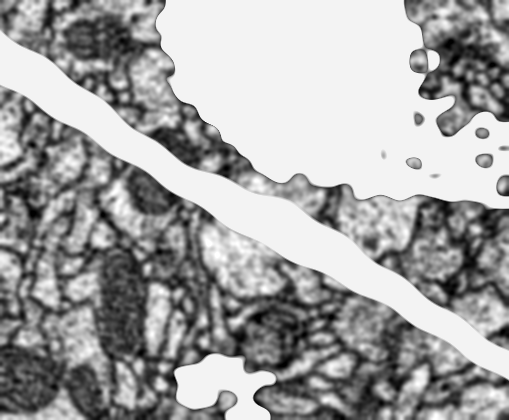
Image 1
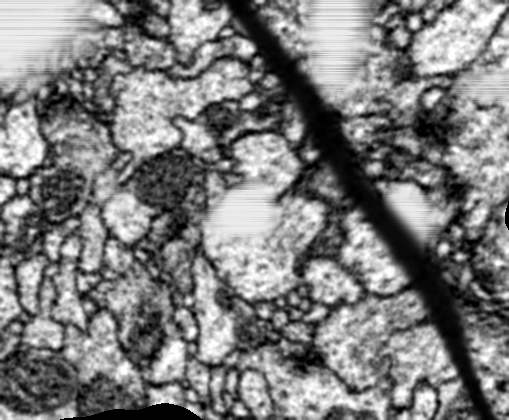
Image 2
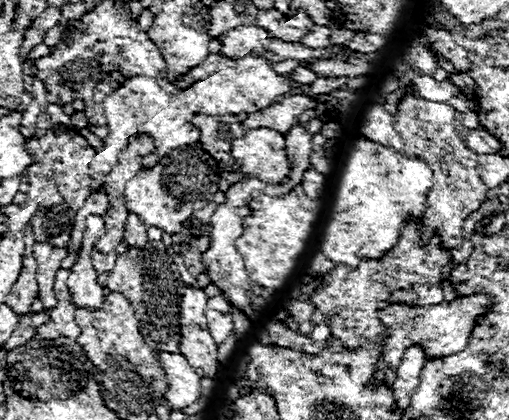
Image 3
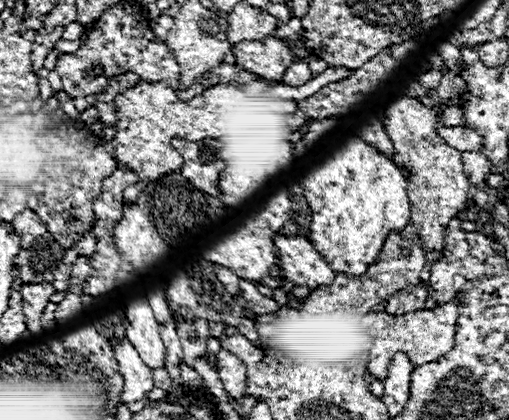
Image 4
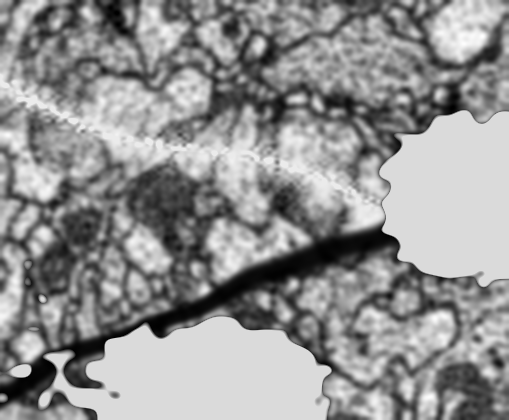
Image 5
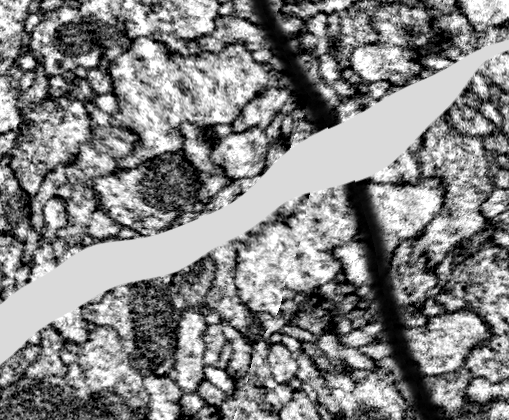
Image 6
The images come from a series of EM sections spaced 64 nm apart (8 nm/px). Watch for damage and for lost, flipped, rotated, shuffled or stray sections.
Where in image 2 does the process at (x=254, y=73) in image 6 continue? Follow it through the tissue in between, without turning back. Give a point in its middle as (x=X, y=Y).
(x=145, y=102)

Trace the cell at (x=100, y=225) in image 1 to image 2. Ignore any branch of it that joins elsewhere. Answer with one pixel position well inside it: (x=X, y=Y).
(x=118, y=258)

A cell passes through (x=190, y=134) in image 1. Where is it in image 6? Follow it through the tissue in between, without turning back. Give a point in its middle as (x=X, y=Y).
(x=197, y=149)

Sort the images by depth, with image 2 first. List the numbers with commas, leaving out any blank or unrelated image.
2, 5, 4, 3, 6, 1

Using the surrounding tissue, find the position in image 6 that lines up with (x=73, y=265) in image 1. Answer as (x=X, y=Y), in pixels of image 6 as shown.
(x=74, y=245)

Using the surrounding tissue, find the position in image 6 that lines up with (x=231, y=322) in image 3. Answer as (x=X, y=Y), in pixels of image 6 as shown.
(x=223, y=346)

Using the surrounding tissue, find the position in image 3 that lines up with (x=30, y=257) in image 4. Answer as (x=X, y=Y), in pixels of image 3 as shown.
(x=42, y=225)

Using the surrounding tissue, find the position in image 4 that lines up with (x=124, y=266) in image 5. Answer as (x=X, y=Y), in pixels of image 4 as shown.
(x=113, y=269)

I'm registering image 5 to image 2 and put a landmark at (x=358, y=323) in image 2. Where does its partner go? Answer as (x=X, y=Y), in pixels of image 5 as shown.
(x=323, y=301)

